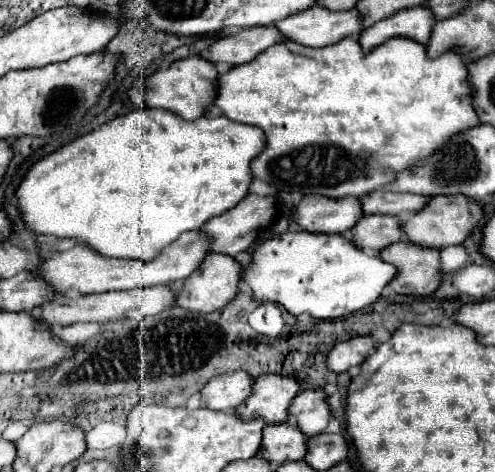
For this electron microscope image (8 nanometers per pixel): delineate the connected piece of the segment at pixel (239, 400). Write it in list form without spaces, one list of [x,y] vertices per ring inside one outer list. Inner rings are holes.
[[[236,370],[224,376],[214,376],[202,390],[202,402],[212,410],[234,410],[244,404],[252,394],[252,376]]]

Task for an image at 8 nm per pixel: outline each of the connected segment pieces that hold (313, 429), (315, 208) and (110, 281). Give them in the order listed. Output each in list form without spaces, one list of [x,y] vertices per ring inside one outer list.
[[[322,388],[302,390],[296,400],[292,400],[290,414],[290,420],[296,422],[306,436],[316,436],[324,432],[328,422],[332,420],[328,394]]]
[[[308,194],[290,214],[290,224],[316,234],[344,234],[362,216],[358,198],[326,198]]]
[[[184,232],[184,236],[176,240],[176,244],[170,244],[168,248],[164,248],[160,256],[156,256],[150,262],[128,260],[128,258],[108,260],[104,256],[96,256],[90,248],[76,244],[74,248],[66,252],[58,252],[50,258],[44,258],[40,270],[36,272],[40,272],[38,276],[50,288],[54,288],[56,294],[66,294],[70,290],[76,290],[80,294],[98,294],[98,292],[110,292],[110,290],[134,290],[142,286],[164,286],[164,284],[188,278],[200,266],[200,262],[204,260],[208,252],[208,240],[210,238],[202,232]]]

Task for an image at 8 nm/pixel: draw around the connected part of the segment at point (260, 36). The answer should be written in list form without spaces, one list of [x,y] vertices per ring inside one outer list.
[[[256,26],[248,30],[240,30],[232,36],[218,38],[214,44],[210,44],[206,54],[200,54],[204,60],[216,64],[216,66],[240,66],[250,62],[256,54],[262,50],[270,48],[276,42],[282,42],[284,38],[276,28],[266,28],[266,26]]]

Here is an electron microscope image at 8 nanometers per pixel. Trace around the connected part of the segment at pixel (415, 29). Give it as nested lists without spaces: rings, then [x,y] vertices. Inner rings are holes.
[[[416,6],[408,10],[400,10],[390,18],[376,22],[374,26],[366,28],[358,42],[364,52],[384,44],[390,38],[410,38],[418,44],[426,44],[432,30],[432,14],[426,6]]]

